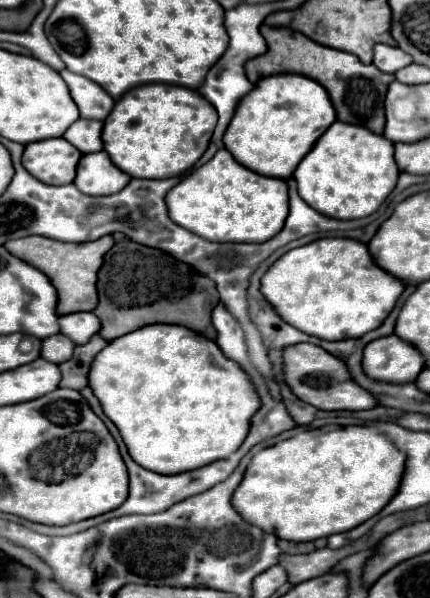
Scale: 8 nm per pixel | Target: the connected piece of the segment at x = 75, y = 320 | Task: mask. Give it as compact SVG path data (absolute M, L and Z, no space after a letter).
M69 313L59 317L59 327L75 345L83 345L99 331L99 319L93 313Z

